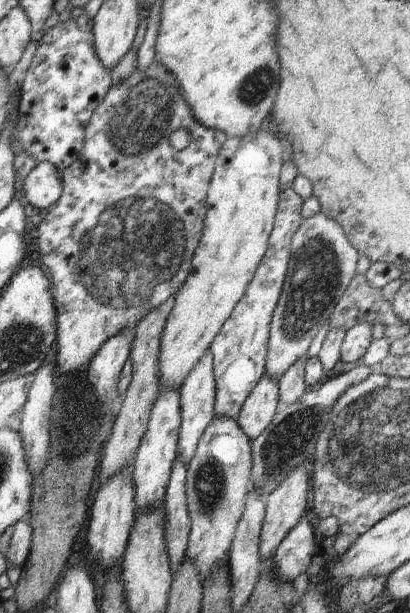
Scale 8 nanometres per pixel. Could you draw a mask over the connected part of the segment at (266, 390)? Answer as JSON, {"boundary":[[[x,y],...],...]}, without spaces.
{"boundary":[[[264,374],[235,419],[245,436],[253,442],[271,424],[280,407],[278,382]]]}

